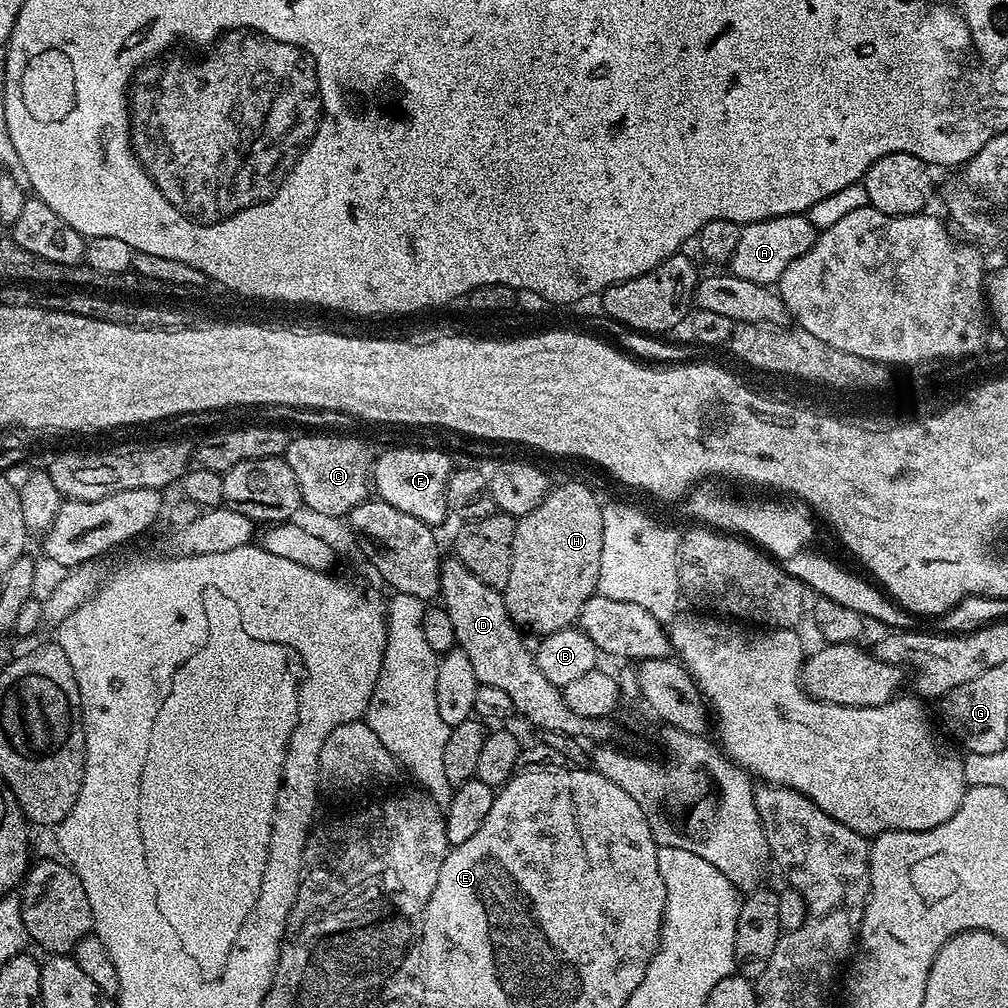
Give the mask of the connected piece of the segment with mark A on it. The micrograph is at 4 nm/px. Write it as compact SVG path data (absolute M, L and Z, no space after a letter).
M804 214L779 216L743 225L738 246L730 261L731 275L746 278L746 282L775 285L782 270L786 270L786 266L790 266L794 258L802 258L802 254L806 254L806 250L810 250L810 246L816 244L817 235L817 225Z

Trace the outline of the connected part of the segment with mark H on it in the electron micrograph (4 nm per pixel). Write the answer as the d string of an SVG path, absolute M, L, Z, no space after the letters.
M560 484L534 510L516 520L512 535L510 574L502 595L506 610L516 627L525 633L547 634L571 628L579 621L582 606L597 595L598 574L602 566L602 504L584 484Z

